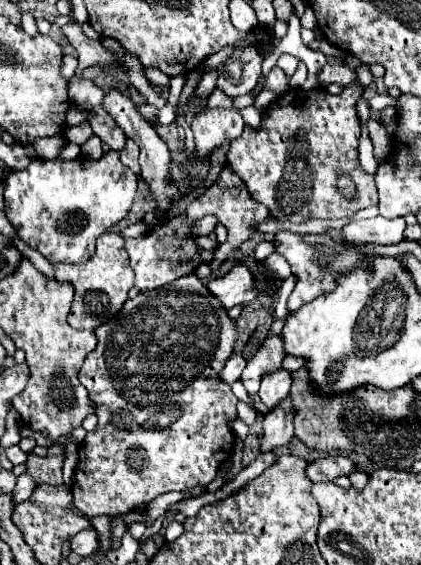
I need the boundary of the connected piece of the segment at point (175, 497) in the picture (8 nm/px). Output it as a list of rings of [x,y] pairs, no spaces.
[[[195,487],[186,491],[175,491],[160,494],[152,500],[146,507],[148,514],[145,525],[150,527],[154,521],[163,513],[170,510],[170,506],[182,500],[191,499],[204,494],[207,491],[206,487]]]

